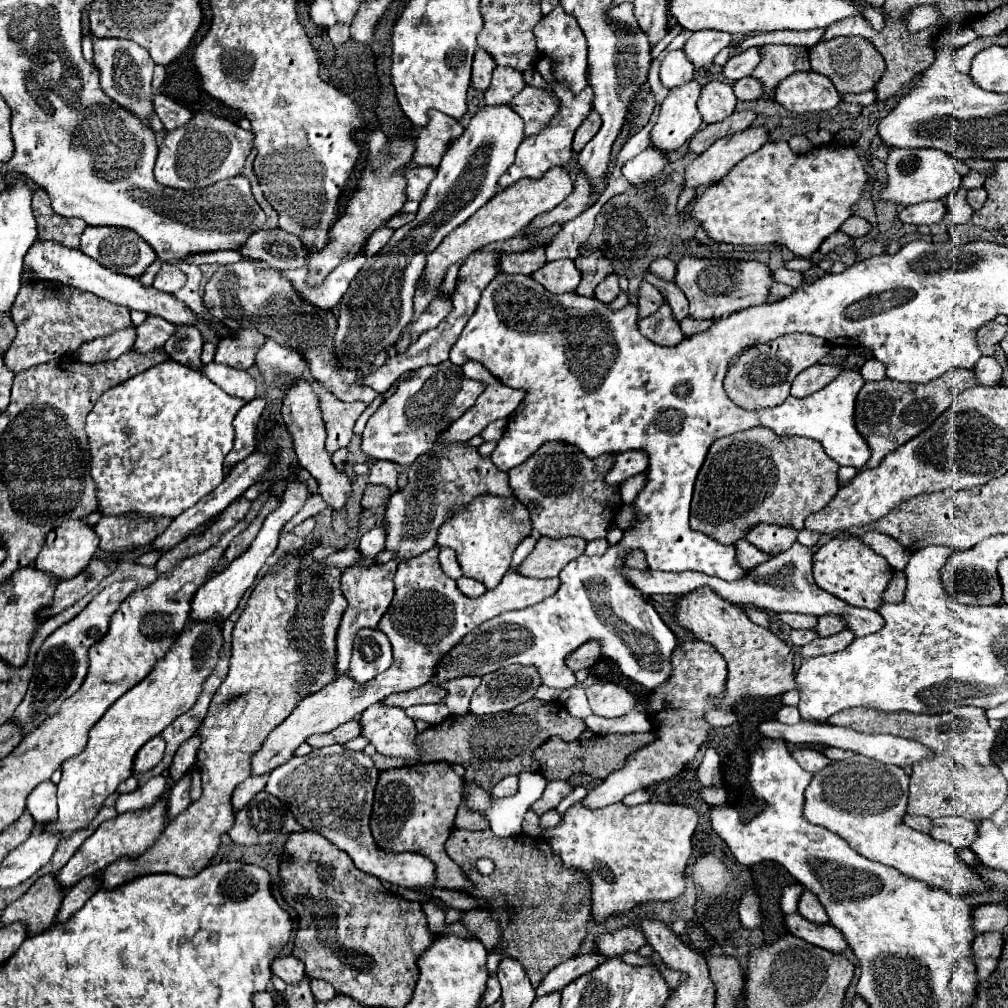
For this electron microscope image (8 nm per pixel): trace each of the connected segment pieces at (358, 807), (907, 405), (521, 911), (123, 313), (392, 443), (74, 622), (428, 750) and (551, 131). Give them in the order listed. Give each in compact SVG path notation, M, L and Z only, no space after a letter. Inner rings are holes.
M332 744L332 746L324 746L320 750L312 750L308 756L292 758L286 764L282 764L280 768L276 768L270 774L270 780L268 780L264 790L270 792L272 796L276 796L278 800L282 800L284 804L288 804L294 818L306 830L322 834L332 844L336 844L340 850L344 850L352 858L352 862L358 870L376 876L384 884L410 886L410 888L416 888L426 898L432 898L432 894L428 894L428 890L434 888L434 884L432 884L434 882L432 860L418 854L418 852L384 852L382 848L378 848L378 844L376 844L376 840L370 832L368 824L370 824L370 812L372 812L376 780L378 780L378 768L374 766L374 762L364 752L352 752L346 746Z
M982 356L974 365L974 370L966 370L966 368L948 370L944 376L928 384L896 382L892 378L884 378L880 382L866 382L856 398L856 414L854 414L858 432L866 438L866 442L872 448L872 456L864 468L878 466L888 452L896 450L898 446L914 438L918 432L926 430L956 400L954 390L966 390L966 388L982 385L994 386L1002 376L1002 366L992 356Z
M456 828L446 840L446 852L460 864L466 876L478 884L478 888L468 894L488 900L486 906L502 926L498 948L506 946L506 954L528 968L534 988L552 968L578 954L580 944L586 938L588 922L592 920L590 884L586 878L570 874L570 868L566 868L560 856L550 850L546 838L530 838L524 834L512 838L496 838L488 834L486 838L482 832ZM480 858L490 858L496 864L490 876L478 872L476 862Z
M32 282L22 286L10 314L16 322L18 334L4 354L4 362L14 372L72 354L86 340L108 336L130 324L128 308L120 308L92 292L80 292L56 282Z
M450 360L436 366L422 366L410 378L400 380L396 392L370 416L362 434L362 452L376 460L390 460L410 466L432 448L434 438L470 410L484 392L484 384L470 380Z
M120 580L120 582L106 586L100 594L94 596L94 600L76 618L72 618L70 622L60 626L54 634L50 634L44 640L44 644L34 660L36 666L34 666L34 676L28 684L28 692L12 716L22 726L24 734L28 734L30 728L40 726L48 716L52 716L58 710L58 706L70 694L74 694L80 688L80 684L84 682L86 672L88 672L90 646L94 646L98 640L104 638L104 634L108 632L110 616L116 612L120 602L124 602L126 596L130 596L136 590L136 586L138 586L136 580Z
M532 698L508 712L490 716L476 716L468 712L464 716L448 716L444 724L430 726L418 736L420 746L424 746L424 756L420 758L420 762L446 760L452 764L462 764L466 768L464 780L474 780L484 788L492 788L504 776L532 770L534 750L542 746L550 736L558 734L568 742L574 742L584 730L586 722L582 718L570 716L558 700L544 702Z
M540 58L538 64L536 64L536 70L554 86L554 92L560 100L560 106L558 106L558 112L552 116L550 124L546 128L542 128L542 132L534 134L534 136L526 136L522 140L522 144L518 146L518 152L516 152L516 160L514 164L500 176L498 184L502 188L522 180L522 178L532 178L532 180L538 180L542 178L550 168L554 166L566 166L572 158L572 138L574 138L574 132L576 128L582 124L582 120L588 116L590 108L592 108L592 90L586 88L584 92L580 92L578 96L572 96L572 92L568 92L568 88L564 88L564 84L556 84L552 80L552 72L550 72L550 60L548 58Z

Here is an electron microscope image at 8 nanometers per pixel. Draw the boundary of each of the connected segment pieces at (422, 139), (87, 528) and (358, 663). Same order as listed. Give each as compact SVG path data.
M428 110L428 124L418 130L416 136L416 150L412 160L418 166L438 166L442 160L442 154L446 152L448 144L460 136L464 128L450 116L438 112L438 110Z
M66 520L46 536L34 566L66 580L76 576L88 564L98 546L100 538L90 524L84 520Z
M362 628L354 640L348 676L358 682L368 682L392 664L392 646L388 636L378 628Z

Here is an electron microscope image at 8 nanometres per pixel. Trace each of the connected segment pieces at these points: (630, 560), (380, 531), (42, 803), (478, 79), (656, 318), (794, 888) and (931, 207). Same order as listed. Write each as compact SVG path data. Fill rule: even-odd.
M630 550L628 556L626 556L626 566L630 568L640 568L640 570L646 570L646 556L642 550Z
M376 526L370 532L366 532L360 538L360 546L358 546L358 550L364 552L364 556L366 556L364 564L360 564L360 566L374 564L372 556L376 556L376 552L380 552L384 548L384 542L386 542L386 526Z
M48 780L40 784L36 790L30 792L26 800L28 812L34 816L38 826L48 826L58 820L58 806L56 806L56 786Z
M478 48L472 64L472 88L478 92L484 92L490 84L490 76L494 68L496 68L496 62L492 60L492 56L488 56L488 52Z
M666 302L652 316L642 318L638 322L638 328L648 340L652 340L660 346L676 346L684 340L680 322L674 320L674 314Z
M792 884L792 886L784 888L784 894L782 894L782 910L786 914L798 912L798 902L800 902L802 892L804 892L804 888L800 884Z
M936 200L936 202L920 202L920 204L914 204L914 206L906 206L902 212L900 212L900 220L902 222L908 222L908 224L934 224L934 222L940 222L946 214L946 204L944 200Z

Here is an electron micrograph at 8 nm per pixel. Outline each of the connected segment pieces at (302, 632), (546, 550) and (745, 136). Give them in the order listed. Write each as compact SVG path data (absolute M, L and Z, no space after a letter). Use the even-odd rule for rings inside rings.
M298 552L286 554L262 582L254 588L246 610L236 622L232 634L232 664L224 684L218 688L212 698L208 716L200 726L202 746L198 752L200 774L202 774L202 796L192 802L182 814L178 814L162 832L152 848L148 848L142 856L136 858L120 858L110 864L104 874L104 888L116 888L136 876L142 874L158 874L170 872L176 876L194 876L206 866L210 866L212 858L220 848L220 836L228 832L236 820L232 812L232 792L234 788L252 776L250 758L264 744L268 734L280 726L280 720L292 712L292 708L308 694L318 692L326 684L330 684L336 676L332 676L332 664L336 662L336 630L342 614L348 608L348 602L340 590L342 572L332 566L320 566L312 560L298 558Z
M540 538L518 572L532 578L558 578L560 570L586 550L586 544L584 538Z
M746 128L740 134L716 140L708 150L696 156L684 172L684 186L688 188L708 188L714 182L722 180L740 160L756 152L768 140L764 128Z

